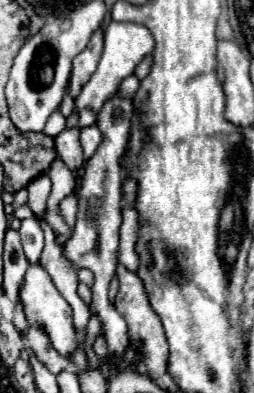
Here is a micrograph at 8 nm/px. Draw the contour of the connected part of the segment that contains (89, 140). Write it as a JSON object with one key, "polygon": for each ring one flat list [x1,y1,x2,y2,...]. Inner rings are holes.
{"polygon":[[98,126,82,128,80,144,82,144,82,150,84,150,84,160,88,162,88,156,92,156,92,152,96,152,96,148,102,144,102,132,98,130]]}

